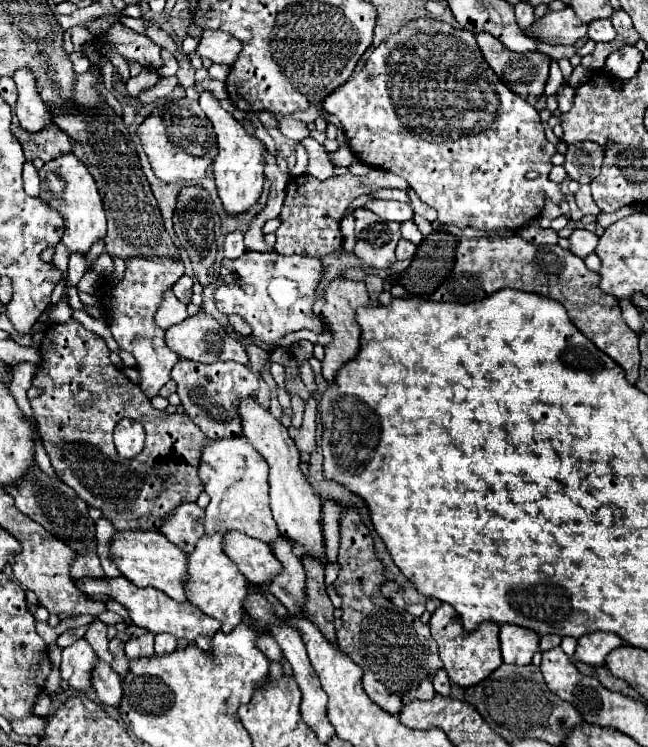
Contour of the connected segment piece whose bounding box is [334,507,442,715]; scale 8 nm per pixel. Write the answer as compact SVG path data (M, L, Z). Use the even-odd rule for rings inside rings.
M346 507L340 517L338 563L340 573L334 585L342 597L344 611L344 625L336 633L338 647L364 671L362 687L366 695L390 715L398 715L412 699L432 699L432 679L442 669L438 645L416 615L396 607L382 595L382 585L386 583L384 565L376 557L374 541L356 507Z

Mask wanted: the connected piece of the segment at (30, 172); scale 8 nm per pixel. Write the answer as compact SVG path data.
M26 161L24 163L24 191L32 197L38 197L40 193L40 181L38 181L38 171L34 167L34 163Z

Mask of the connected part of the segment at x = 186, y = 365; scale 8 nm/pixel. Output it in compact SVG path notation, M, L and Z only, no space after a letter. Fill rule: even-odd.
M180 359L170 377L178 385L178 395L182 401L184 413L202 429L202 433L212 439L226 439L242 435L242 417L238 413L238 403L246 397L258 395L258 375L252 373L246 365L236 361L226 363L198 363L190 359Z

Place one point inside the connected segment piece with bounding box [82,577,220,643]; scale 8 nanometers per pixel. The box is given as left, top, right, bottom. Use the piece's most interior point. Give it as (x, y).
(155, 611)

